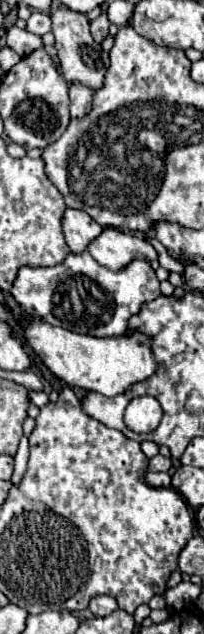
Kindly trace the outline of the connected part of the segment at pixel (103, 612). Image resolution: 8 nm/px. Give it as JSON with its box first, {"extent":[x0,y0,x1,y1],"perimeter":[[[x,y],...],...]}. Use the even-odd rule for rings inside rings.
{"extent":[89,595,117,617],"perimeter":[[[99,595],[99,597],[91,599],[89,609],[91,609],[91,613],[95,617],[107,617],[117,609],[117,601],[113,597],[109,597],[109,595]]]}

